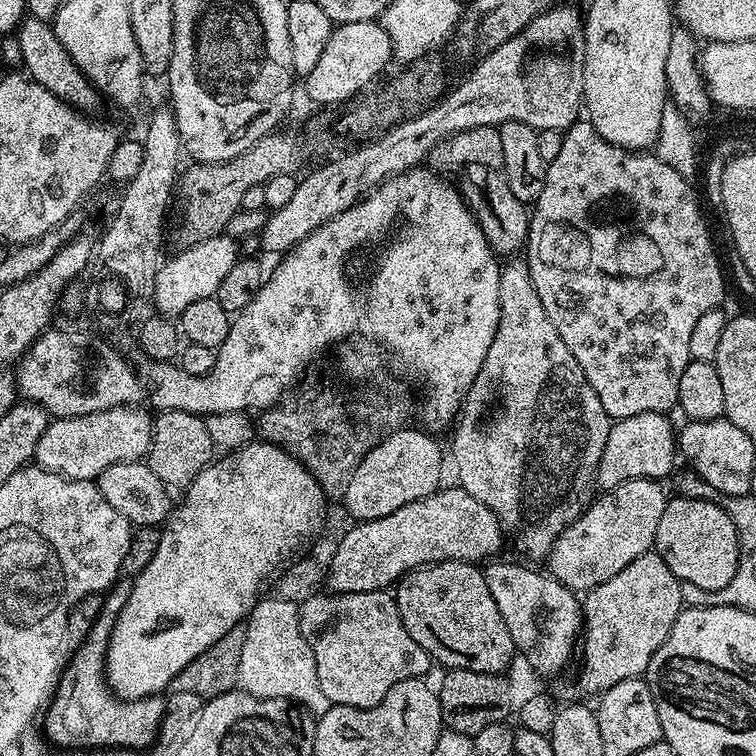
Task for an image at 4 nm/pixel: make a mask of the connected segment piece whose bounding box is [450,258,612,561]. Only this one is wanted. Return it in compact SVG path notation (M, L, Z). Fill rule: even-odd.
M520 258L509 259L500 269L498 330L494 334L494 342L490 342L490 350L486 350L486 362L482 362L482 370L478 370L478 378L475 379L474 386L466 394L464 405L460 408L460 415L455 421L454 429L456 428L456 433L452 436L452 456L450 452L450 460L456 463L456 476L460 479L457 480L459 487L465 488L467 492L474 494L474 498L478 498L478 502L482 502L487 508L494 510L494 514L504 526L505 533L510 537L511 547L513 544L522 555L529 556L532 560L543 561L548 553L552 551L556 539L592 503L594 499L592 488L594 489L596 484L598 462L602 462L602 450L606 450L606 438L610 434L612 424L610 423L610 417L602 406L602 402L598 402L598 394L594 394L586 374L582 374L582 366L578 366L574 354L570 354L570 346L566 346L566 342L562 342L558 330L554 330L554 322L550 322L550 318L546 314L546 310L542 306L542 298L538 298L538 290L534 288L534 282L527 263L523 259L516 259ZM496 384L501 388L500 413L487 424L484 421L484 411L487 410L488 403L492 400L492 391L495 390Z

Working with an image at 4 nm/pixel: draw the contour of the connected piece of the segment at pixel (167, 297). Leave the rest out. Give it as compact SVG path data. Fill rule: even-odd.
M225 234L211 236L179 250L181 252L177 256L172 256L169 260L167 257L159 265L152 292L155 311L169 318L179 317L180 312L186 310L186 306L198 302L198 298L215 296L222 278L226 278L230 266L234 266L238 259L237 241Z

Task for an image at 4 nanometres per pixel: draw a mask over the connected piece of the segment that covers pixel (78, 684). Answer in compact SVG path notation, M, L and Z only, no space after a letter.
M120 578L103 595L101 610L93 620L87 638L69 655L61 669L59 681L49 700L45 713L60 724L42 724L42 728L52 728L60 732L60 740L54 741L53 747L60 750L67 748L122 748L125 751L142 750L148 747L161 733L166 714L167 699L160 694L146 699L125 701L114 696L104 678L105 655L108 652L110 634L114 630L118 614L130 598L132 580Z

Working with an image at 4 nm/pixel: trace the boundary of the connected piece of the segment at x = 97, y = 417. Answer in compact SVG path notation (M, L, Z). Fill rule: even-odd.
M125 406L53 419L42 438L38 438L35 463L48 472L59 472L69 480L95 481L102 470L114 466L114 462L143 461L152 441L153 417L147 416L142 409L140 406Z

